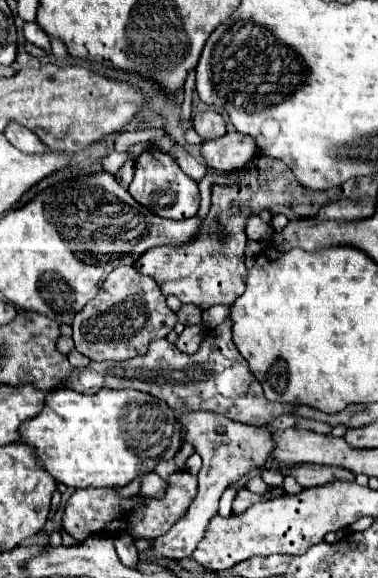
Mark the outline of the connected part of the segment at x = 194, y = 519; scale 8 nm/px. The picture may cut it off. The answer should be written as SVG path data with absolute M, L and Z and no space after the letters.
M206 411L184 413L180 421L186 427L186 441L192 443L196 447L196 453L200 453L202 457L202 469L198 473L198 495L192 501L188 513L168 533L152 541L152 547L150 547L152 557L166 557L172 561L192 555L198 541L204 537L206 525L218 513L218 501L224 489L230 483L248 475L250 471L260 469L266 457L270 455L270 451L276 447L270 427L252 427Z

